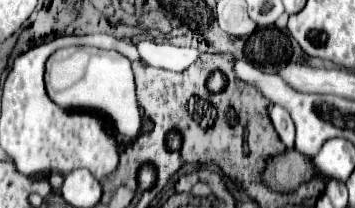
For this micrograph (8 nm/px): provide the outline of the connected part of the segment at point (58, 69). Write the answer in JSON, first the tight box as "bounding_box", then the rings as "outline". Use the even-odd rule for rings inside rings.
{"bounding_box":[45,47,141,135],"outline":[[[97,47],[59,49],[47,59],[45,87],[49,97],[63,109],[83,109],[107,115],[123,135],[137,135],[141,129],[131,63],[117,51],[103,51]]]}

